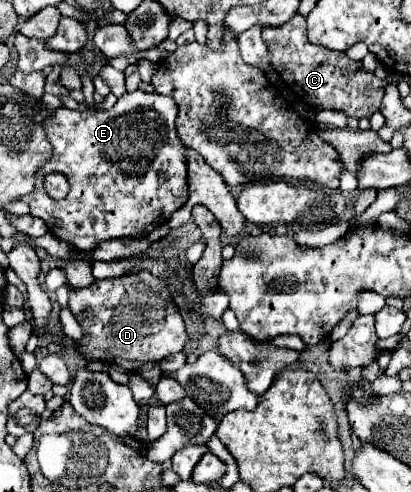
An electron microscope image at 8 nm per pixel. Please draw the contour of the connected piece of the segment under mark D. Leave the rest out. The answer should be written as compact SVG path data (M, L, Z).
M145 270L132 275L123 275L118 279L94 281L88 289L70 289L70 311L84 329L84 339L78 341L78 349L94 361L120 365L126 371L138 371L140 365L148 361L156 363L182 351L188 339L182 315L176 303L172 301L166 283Z

